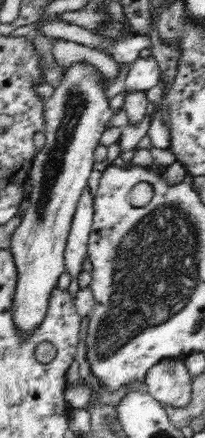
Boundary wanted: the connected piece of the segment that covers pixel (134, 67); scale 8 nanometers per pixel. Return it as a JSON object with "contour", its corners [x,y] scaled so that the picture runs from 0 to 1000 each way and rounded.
{"contour":[[[737,126],[732,132],[673,132],[634,146],[605,185],[605,219],[668,210],[722,210],[771,189],[785,174],[780,153]]]}

